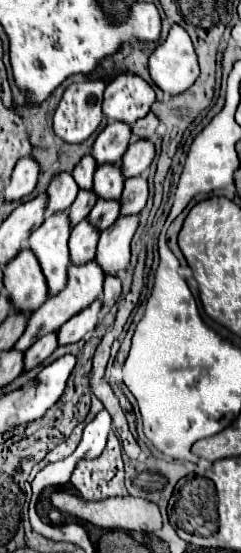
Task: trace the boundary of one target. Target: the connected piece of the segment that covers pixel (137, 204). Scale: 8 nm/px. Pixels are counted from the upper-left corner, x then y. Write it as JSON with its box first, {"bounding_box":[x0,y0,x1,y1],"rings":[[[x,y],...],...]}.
{"bounding_box":[121,176,149,216],"rings":[[[143,176],[125,180],[125,194],[121,196],[121,216],[139,214],[149,198],[149,184]]]}

